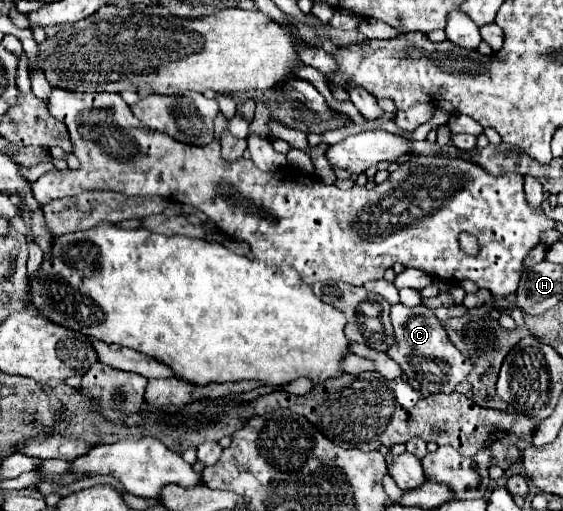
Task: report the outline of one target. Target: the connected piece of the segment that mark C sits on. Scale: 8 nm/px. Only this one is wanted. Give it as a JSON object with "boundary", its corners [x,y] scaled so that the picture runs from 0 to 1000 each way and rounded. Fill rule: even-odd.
{"boundary":[[[712,593],[694,597],[694,636],[702,644],[702,675],[687,687],[687,695],[712,714],[723,742],[741,746],[748,761],[758,761],[766,769],[801,769],[812,750],[819,750],[833,726],[837,706],[808,683],[808,675],[794,663],[794,652],[787,648],[780,624],[766,613],[766,605],[741,597],[741,601],[719,601]],[[744,699],[744,714],[730,714],[730,703]]]}

